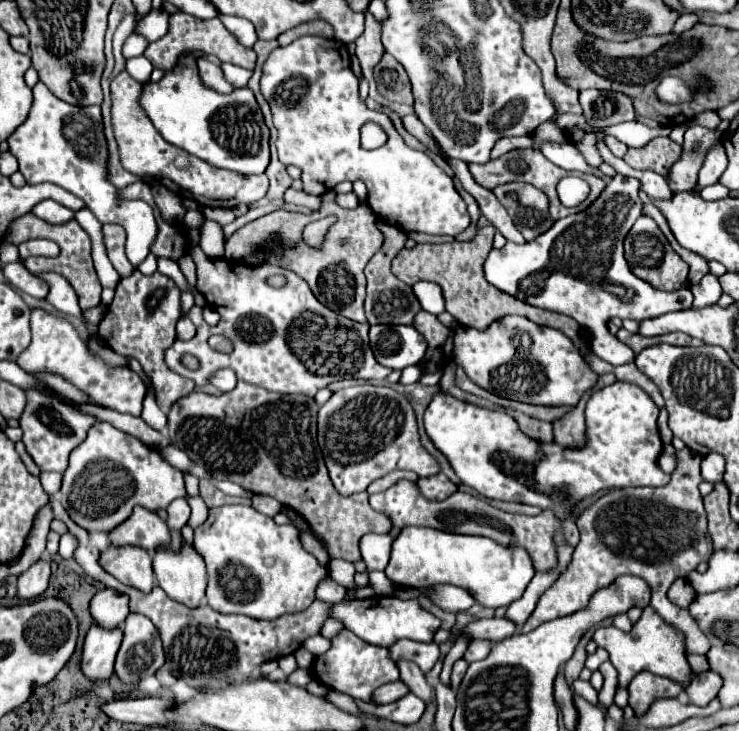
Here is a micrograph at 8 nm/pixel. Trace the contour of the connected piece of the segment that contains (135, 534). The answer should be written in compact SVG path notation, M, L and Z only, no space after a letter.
M135 507L133 515L107 537L113 545L137 545L147 551L155 551L159 545L167 545L171 541L167 523L145 507Z

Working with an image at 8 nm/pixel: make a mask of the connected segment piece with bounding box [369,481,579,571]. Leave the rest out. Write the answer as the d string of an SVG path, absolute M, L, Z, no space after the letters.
M399 481L397 485L389 487L383 493L369 495L369 503L375 511L389 515L393 525L399 529L403 529L407 525L419 525L419 527L433 527L433 529L447 531L447 533L483 535L483 537L495 539L497 543L507 545L507 547L525 547L533 559L535 571L549 571L557 565L557 551L555 551L553 535L559 531L559 527L573 547L579 543L579 531L577 531L575 523L573 521L559 523L551 511L543 511L535 517L513 515L513 513L505 513L497 507L491 507L487 501L483 501L479 497L473 497L473 495L461 493L461 491L453 493L451 497L447 497L443 501L431 501L431 499L425 499L421 495L419 487L411 481Z

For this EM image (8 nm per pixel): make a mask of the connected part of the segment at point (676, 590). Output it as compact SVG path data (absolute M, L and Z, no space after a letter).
M677 579L673 583L673 587L669 589L669 599L673 603L677 603L679 607L689 607L689 603L691 603L693 597L695 597L695 591L687 583L687 579Z

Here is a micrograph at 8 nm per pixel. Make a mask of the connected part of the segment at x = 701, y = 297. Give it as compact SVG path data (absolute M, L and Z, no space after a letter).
M707 273L697 285L691 285L691 291L695 295L695 303L693 307L709 307L709 305L715 305L721 297L721 285L719 285L719 279L713 275L713 273Z

